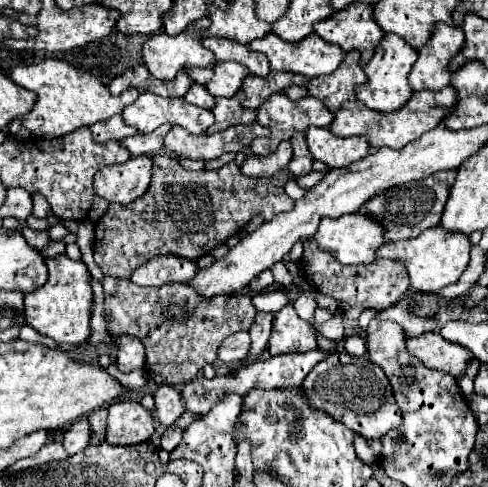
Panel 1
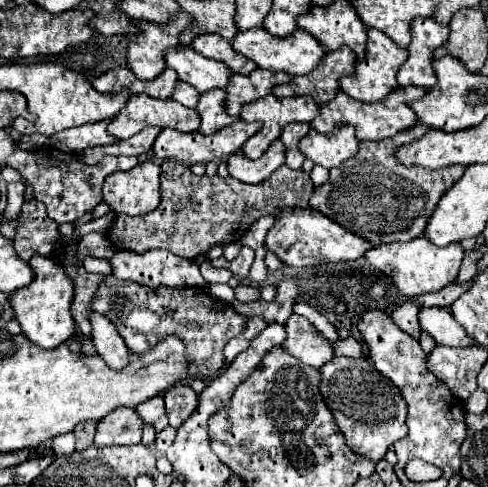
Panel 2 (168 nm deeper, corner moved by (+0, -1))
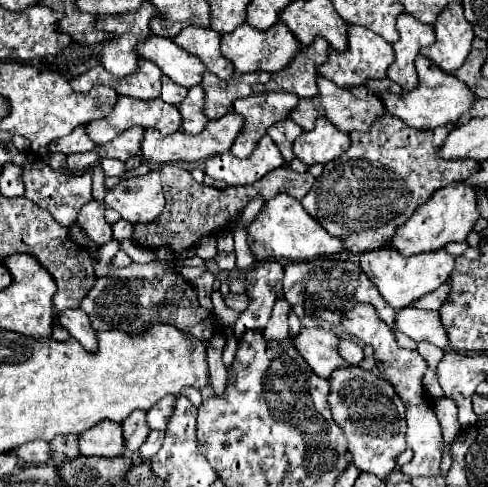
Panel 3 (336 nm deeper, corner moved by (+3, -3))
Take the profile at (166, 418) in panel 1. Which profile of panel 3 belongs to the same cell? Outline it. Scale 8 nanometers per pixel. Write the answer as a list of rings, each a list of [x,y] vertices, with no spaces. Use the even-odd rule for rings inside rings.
[[[135,409],[135,413],[131,413],[125,421],[123,421],[123,431],[125,431],[125,441],[127,441],[127,451],[137,451],[143,441],[147,439],[147,433],[151,429],[147,429],[147,413],[143,413],[143,409]]]

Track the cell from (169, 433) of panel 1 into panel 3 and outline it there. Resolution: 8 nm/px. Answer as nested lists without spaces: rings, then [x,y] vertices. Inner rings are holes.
[[[151,431],[149,433],[149,437],[147,437],[147,441],[139,447],[139,457],[141,459],[149,459],[151,455],[155,455],[159,449],[161,449],[161,445],[163,445],[163,437],[165,437],[165,433],[163,431]]]

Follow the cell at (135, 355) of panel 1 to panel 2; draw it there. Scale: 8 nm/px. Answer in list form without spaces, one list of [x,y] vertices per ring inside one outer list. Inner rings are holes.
[[[98,313],[90,315],[92,325],[92,343],[96,347],[96,353],[108,363],[110,369],[120,369],[128,363],[128,347],[118,335],[116,327]]]

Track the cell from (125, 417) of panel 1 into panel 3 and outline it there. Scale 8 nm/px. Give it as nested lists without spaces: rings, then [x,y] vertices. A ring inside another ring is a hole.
[[[101,421],[95,429],[81,433],[79,453],[81,455],[99,455],[99,457],[119,457],[125,451],[123,427],[121,423]]]

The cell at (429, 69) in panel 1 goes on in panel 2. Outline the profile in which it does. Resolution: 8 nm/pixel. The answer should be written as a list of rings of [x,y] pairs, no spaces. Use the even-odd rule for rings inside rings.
[[[416,17],[410,23],[410,35],[412,41],[408,45],[408,59],[400,67],[396,79],[400,85],[430,89],[434,85],[432,55],[442,43],[446,43],[448,27],[438,25],[432,17]]]

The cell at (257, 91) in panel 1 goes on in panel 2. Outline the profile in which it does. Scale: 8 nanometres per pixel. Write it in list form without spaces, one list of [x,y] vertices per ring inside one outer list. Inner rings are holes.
[[[230,75],[230,83],[226,87],[226,113],[230,117],[238,117],[242,105],[246,105],[258,97],[260,95],[254,91],[254,87],[246,75]]]

